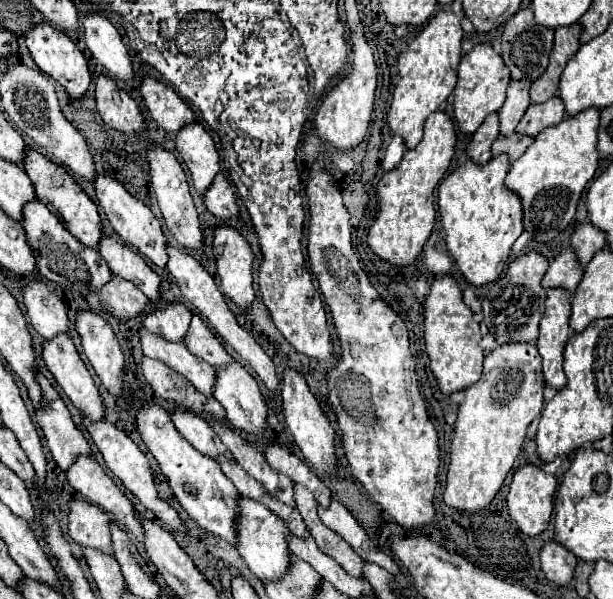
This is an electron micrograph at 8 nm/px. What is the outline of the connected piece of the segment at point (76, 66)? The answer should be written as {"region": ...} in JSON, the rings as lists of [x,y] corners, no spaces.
{"region":[[[39,23],[35,25],[27,35],[25,35],[25,45],[35,61],[35,65],[47,73],[49,77],[53,77],[57,83],[61,83],[69,95],[73,97],[81,97],[87,87],[91,85],[91,73],[87,67],[87,61],[83,57],[83,53],[77,49],[77,45],[59,29],[55,29],[49,23]]]}

